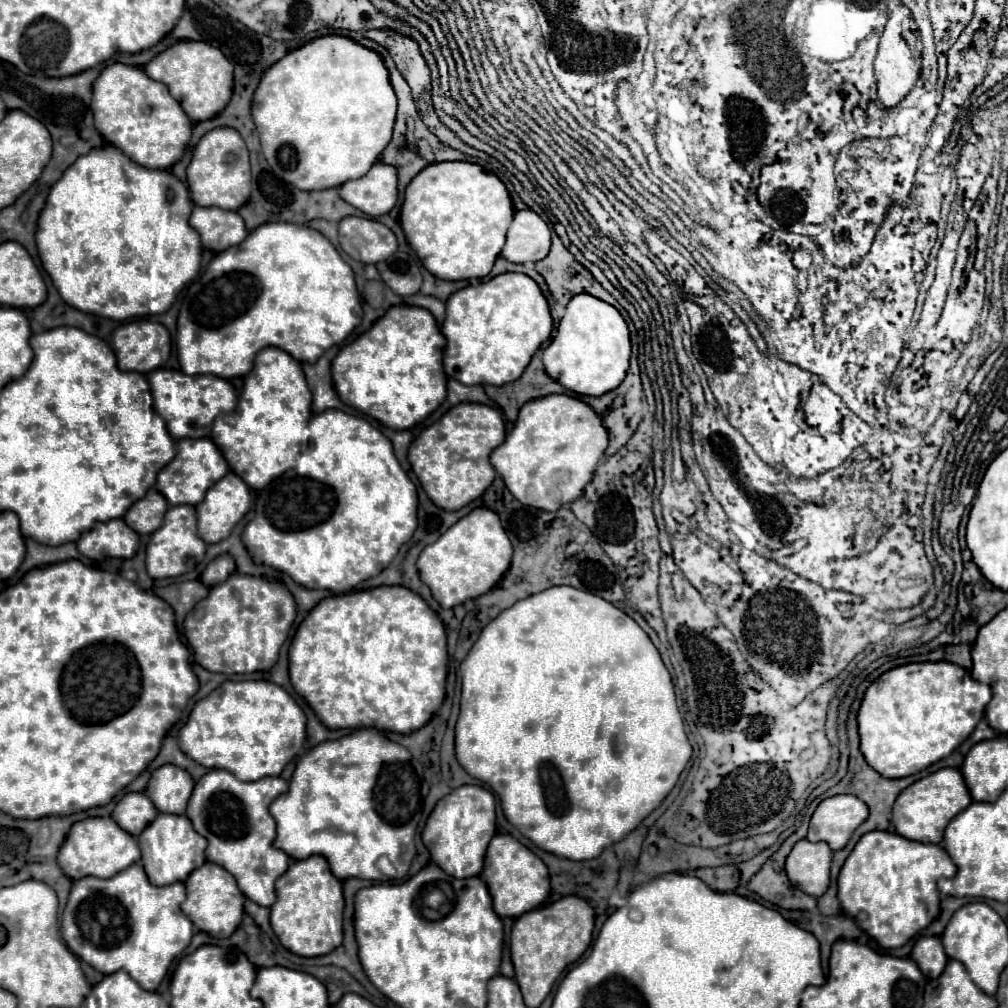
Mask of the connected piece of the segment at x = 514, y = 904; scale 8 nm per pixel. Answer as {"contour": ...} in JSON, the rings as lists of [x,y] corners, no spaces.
{"contour":[[[511,834],[493,836],[485,854],[485,868],[479,876],[487,882],[489,892],[493,896],[493,908],[499,916],[517,918],[523,912],[539,908],[551,890],[547,866]]]}

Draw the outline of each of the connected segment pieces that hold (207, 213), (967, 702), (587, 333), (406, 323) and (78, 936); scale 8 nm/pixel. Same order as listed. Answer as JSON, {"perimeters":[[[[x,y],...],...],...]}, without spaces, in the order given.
{"perimeters":[[[[195,206],[189,224],[197,228],[203,246],[215,252],[221,252],[233,244],[241,244],[241,240],[247,236],[243,218],[233,210]]],[[[941,660],[897,666],[881,674],[875,682],[871,682],[857,712],[857,726],[861,738],[859,748],[867,764],[883,778],[903,778],[921,772],[937,760],[949,756],[973,732],[977,722],[983,718],[987,702],[991,700],[991,688],[987,684],[975,682],[971,674],[965,680],[965,674],[965,668]]],[[[585,292],[569,300],[555,338],[543,350],[543,364],[547,374],[565,388],[587,396],[601,396],[601,392],[617,388],[617,384],[621,384],[625,378],[629,358],[631,338],[627,322],[615,306]]],[[[393,306],[381,316],[365,334],[347,344],[333,360],[333,384],[347,406],[379,420],[393,430],[407,430],[425,420],[447,396],[447,376],[443,372],[443,348],[445,336],[437,328],[433,314],[419,306]]],[[[139,862],[107,880],[87,876],[73,882],[73,890],[61,918],[61,936],[71,952],[95,970],[103,974],[127,970],[141,988],[155,990],[167,974],[173,958],[189,946],[193,936],[193,924],[181,912],[183,900],[185,886],[181,882],[153,886]]]]}

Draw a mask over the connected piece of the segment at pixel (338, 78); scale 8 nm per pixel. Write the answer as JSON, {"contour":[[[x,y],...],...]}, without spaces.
{"contour":[[[327,34],[287,52],[263,74],[253,94],[251,112],[271,170],[299,190],[325,190],[363,176],[379,160],[395,126],[397,96],[379,52],[357,44],[349,36]]]}

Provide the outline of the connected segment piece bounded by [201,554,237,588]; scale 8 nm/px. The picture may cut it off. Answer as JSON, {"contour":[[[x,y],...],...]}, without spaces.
{"contour":[[[221,554],[221,556],[213,558],[213,560],[207,564],[205,572],[201,574],[201,582],[211,588],[213,584],[219,584],[221,580],[225,580],[225,576],[233,574],[235,570],[237,570],[235,560],[233,560],[229,554]]]}

